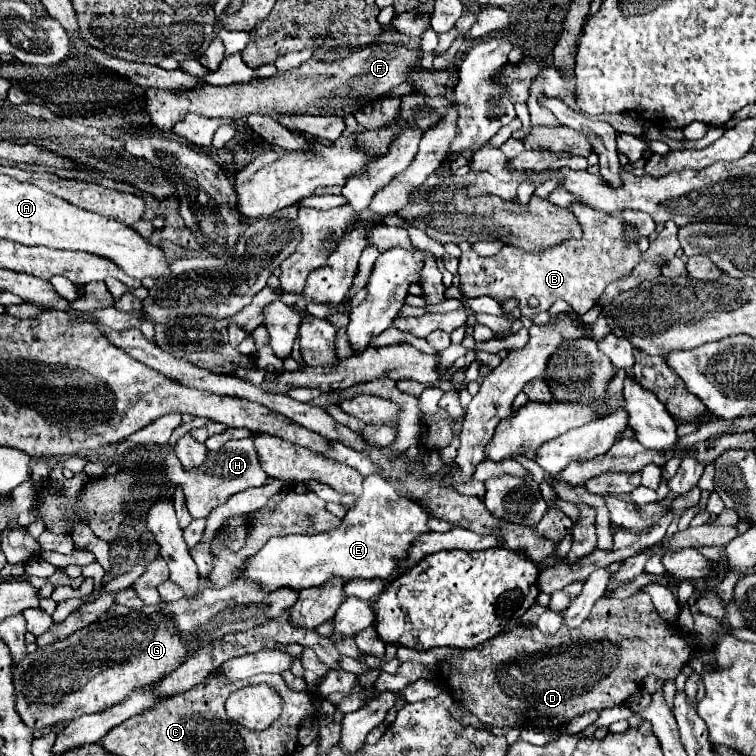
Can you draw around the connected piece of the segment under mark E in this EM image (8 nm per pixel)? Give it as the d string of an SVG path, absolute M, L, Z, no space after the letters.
M368 476L364 480L364 492L354 502L354 508L342 518L334 530L318 534L288 534L272 538L258 554L250 556L242 568L240 578L258 584L258 590L270 594L280 588L304 590L324 584L330 576L342 578L388 578L394 566L406 558L410 544L426 528L426 512L400 496L380 476Z

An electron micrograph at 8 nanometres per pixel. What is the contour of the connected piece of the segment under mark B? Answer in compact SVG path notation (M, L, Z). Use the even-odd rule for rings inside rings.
M574 204L568 210L584 228L584 236L580 240L566 240L556 248L534 254L522 252L514 246L502 246L502 250L490 258L482 258L474 250L464 252L458 268L460 292L464 292L466 298L492 296L500 302L506 298L516 298L518 308L528 320L532 320L538 312L548 310L556 300L568 302L576 314L584 314L596 306L596 298L600 298L604 288L620 276L632 272L642 253L634 242L628 244L624 240L622 216L610 216L580 204ZM528 300L531 307L536 307L539 302L540 306L528 308Z

